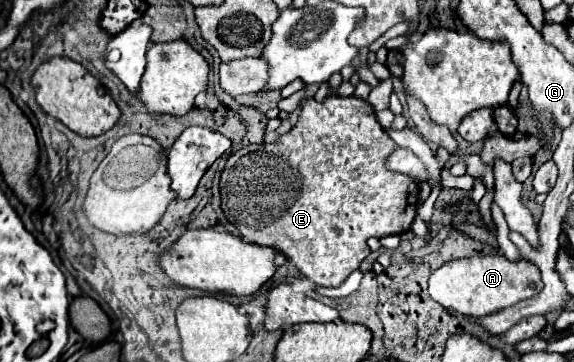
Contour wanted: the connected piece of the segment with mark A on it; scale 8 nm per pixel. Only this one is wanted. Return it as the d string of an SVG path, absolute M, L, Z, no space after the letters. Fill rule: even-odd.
M475 255L469 259L457 259L443 263L429 277L429 295L447 309L453 309L471 317L485 317L511 307L523 299L537 295L543 289L541 271L535 263L527 259L509 261L507 257L495 255Z

